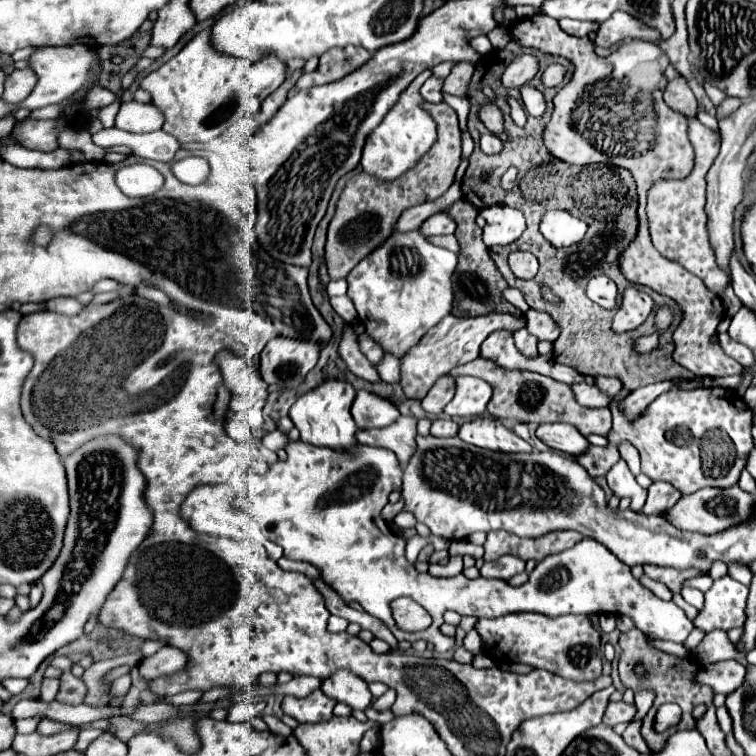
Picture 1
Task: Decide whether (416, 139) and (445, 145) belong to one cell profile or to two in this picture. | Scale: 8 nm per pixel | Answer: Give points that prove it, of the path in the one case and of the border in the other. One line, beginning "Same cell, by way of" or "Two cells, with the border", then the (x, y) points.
Two cells, with the border (362, 172), (385, 182), (400, 177), (403, 173), (419, 164), (419, 161), (435, 144), (438, 135), (435, 120), (424, 108), (426, 102)

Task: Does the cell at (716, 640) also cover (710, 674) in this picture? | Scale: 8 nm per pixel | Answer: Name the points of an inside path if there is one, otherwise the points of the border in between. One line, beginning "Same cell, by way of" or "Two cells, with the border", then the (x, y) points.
Two cells, with the border (702, 666), (719, 661), (735, 660), (742, 663), (747, 670)

